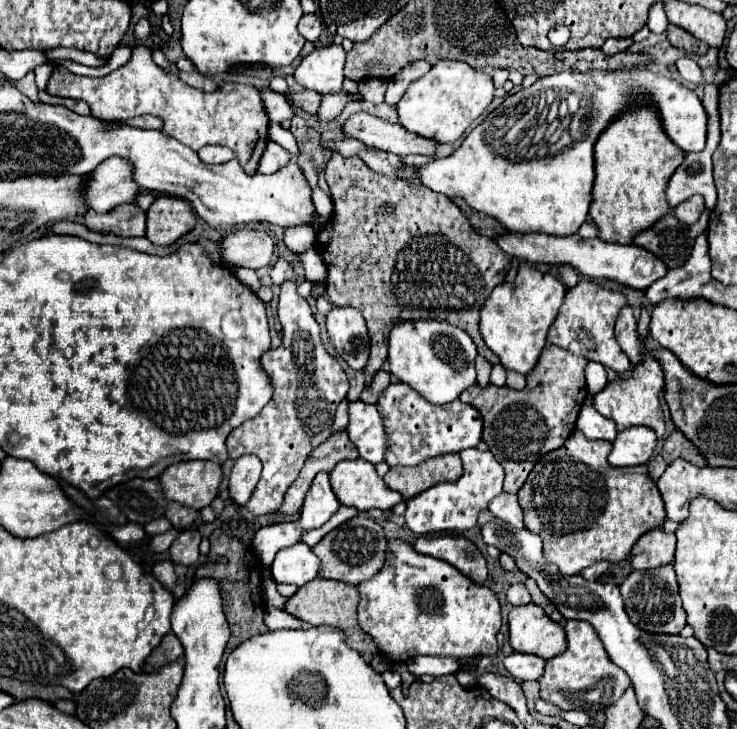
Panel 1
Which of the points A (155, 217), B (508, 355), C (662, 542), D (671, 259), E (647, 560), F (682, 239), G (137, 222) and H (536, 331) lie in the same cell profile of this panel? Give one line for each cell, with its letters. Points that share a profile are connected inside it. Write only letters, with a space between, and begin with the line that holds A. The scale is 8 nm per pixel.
A
B H
C E
D F
G

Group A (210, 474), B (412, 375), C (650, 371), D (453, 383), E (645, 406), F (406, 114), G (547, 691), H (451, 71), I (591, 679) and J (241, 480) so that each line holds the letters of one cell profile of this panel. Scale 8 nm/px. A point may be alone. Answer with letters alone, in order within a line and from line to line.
A
B D
C E
F H
G I
J

